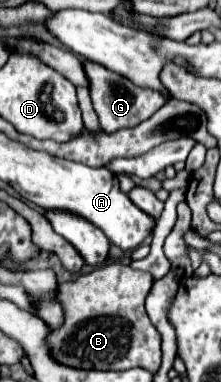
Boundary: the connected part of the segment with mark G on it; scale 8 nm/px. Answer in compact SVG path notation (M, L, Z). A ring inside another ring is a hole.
M83 62L83 70L89 80L89 96L93 102L93 110L97 112L101 130L105 130L107 134L113 134L121 128L133 128L133 126L141 124L157 108L161 108L165 104L165 98L159 92L155 92L151 88L141 88L141 86L133 84L129 78L115 74L113 70L107 70L105 66L101 66L97 62Z

